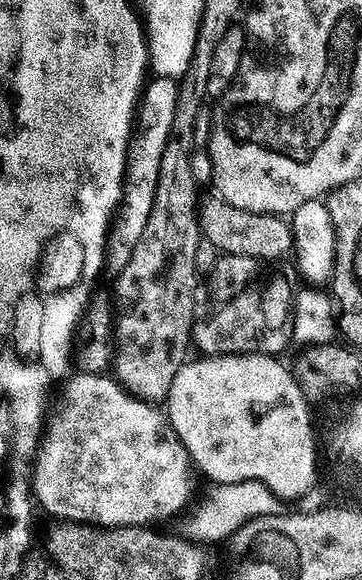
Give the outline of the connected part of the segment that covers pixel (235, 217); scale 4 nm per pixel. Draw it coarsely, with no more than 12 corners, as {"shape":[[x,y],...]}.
{"shape":[[221,200],[200,206],[201,237],[223,255],[282,258],[294,247],[285,217]]}

